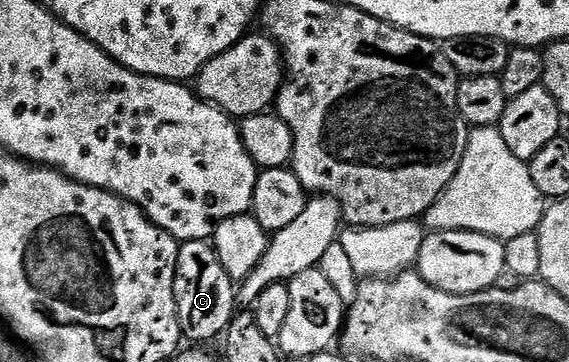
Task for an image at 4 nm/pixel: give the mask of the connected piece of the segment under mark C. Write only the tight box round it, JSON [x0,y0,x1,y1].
[175,239,238,345]

